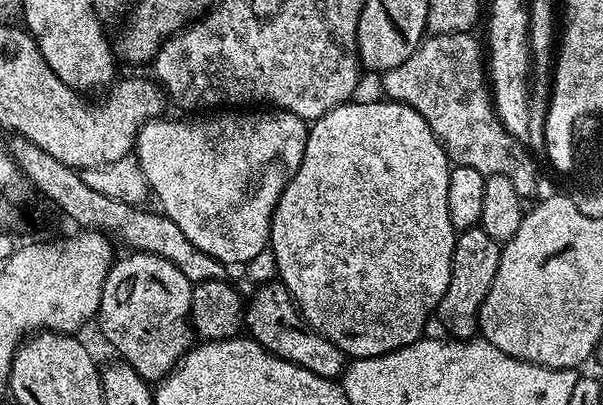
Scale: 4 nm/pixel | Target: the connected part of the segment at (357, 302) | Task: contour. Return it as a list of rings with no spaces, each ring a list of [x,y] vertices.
[[[379,99],[380,101],[349,100],[334,107],[326,115],[311,122],[306,139],[306,151],[302,163],[290,183],[282,191],[272,216],[272,235],[270,248],[276,260],[276,272],[279,280],[292,294],[296,308],[300,310],[305,322],[318,330],[330,343],[334,343],[349,358],[363,359],[386,355],[395,349],[413,345],[425,336],[424,324],[440,306],[442,295],[446,295],[452,278],[452,256],[456,246],[458,230],[450,223],[450,209],[446,207],[446,187],[450,162],[444,153],[440,140],[430,131],[426,119],[410,107],[397,101]]]

